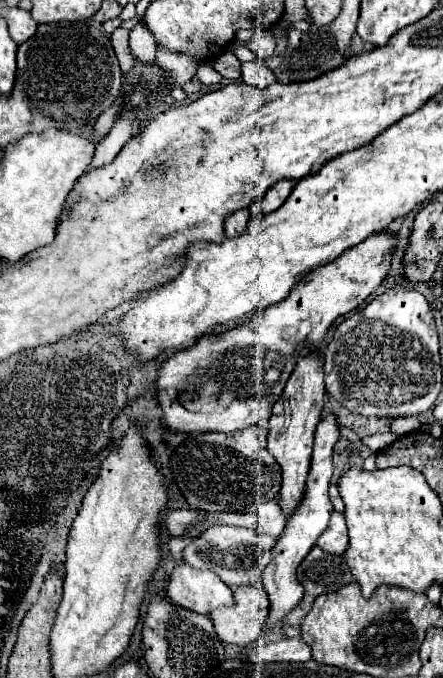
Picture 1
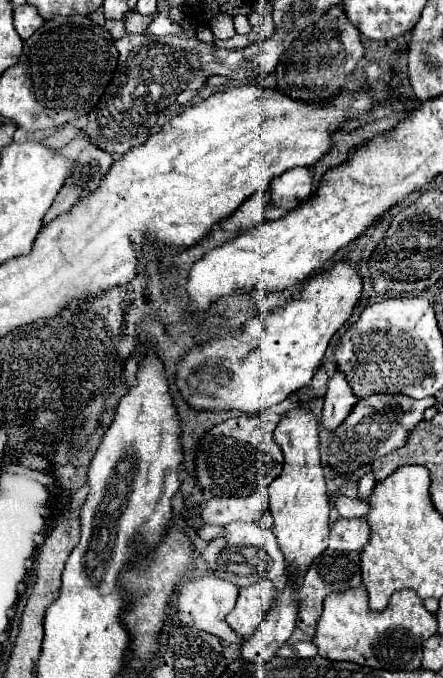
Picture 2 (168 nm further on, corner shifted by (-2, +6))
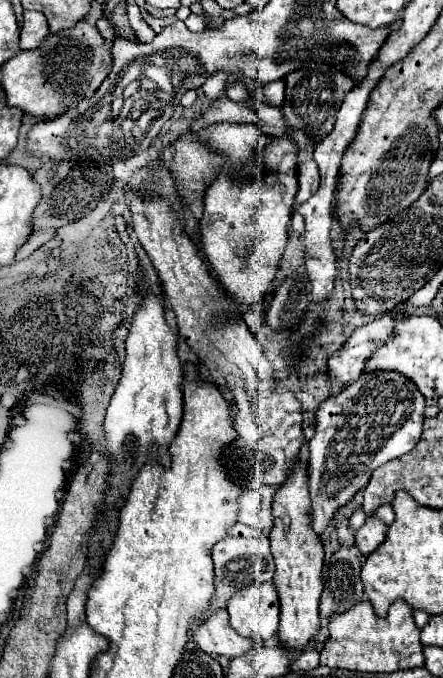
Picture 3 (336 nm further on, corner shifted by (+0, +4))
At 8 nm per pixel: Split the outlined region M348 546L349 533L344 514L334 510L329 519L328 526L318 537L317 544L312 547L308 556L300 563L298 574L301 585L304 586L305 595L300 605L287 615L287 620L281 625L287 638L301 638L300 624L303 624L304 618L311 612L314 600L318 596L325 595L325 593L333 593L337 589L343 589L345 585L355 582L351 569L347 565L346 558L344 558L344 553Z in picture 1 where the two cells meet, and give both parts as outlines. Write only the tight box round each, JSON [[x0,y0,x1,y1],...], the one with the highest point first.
[[317,510,349,556],[281,544,355,638]]

